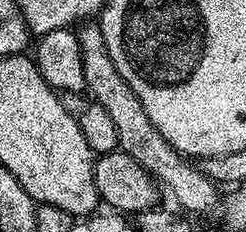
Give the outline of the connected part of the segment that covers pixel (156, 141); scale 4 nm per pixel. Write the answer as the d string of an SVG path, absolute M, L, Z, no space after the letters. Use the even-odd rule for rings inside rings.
M81 23L75 33L78 46L82 48L82 72L86 74L87 95L92 95L89 97L94 103L103 106L110 114L118 130L119 151L130 154L130 158L134 158L142 170L149 172L157 184L166 189L167 195L169 192L185 208L185 213L210 211L216 204L217 185L203 176L199 167L186 159L173 144L166 142L158 126L150 122L150 114L146 114L142 102L138 102L138 94L134 94L126 78L118 74L118 66L114 66L114 58L110 58L110 50L106 50L106 38L102 38L99 23Z

